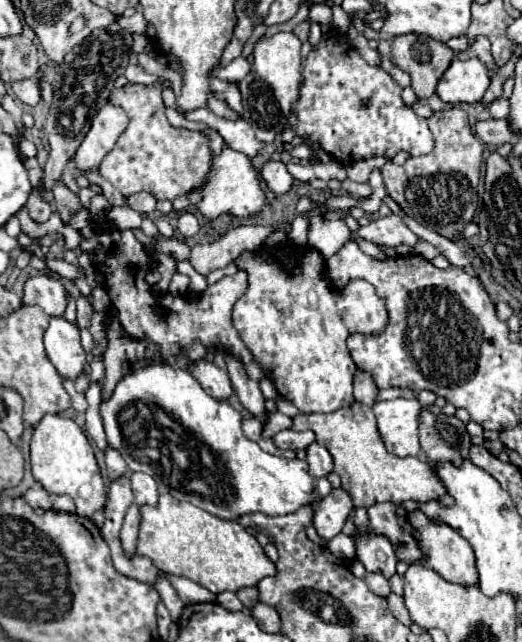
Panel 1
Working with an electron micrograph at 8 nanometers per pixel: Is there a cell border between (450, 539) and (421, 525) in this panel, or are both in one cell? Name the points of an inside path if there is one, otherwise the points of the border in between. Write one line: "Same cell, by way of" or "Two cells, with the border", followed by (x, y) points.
Same cell, by way of (436, 539)

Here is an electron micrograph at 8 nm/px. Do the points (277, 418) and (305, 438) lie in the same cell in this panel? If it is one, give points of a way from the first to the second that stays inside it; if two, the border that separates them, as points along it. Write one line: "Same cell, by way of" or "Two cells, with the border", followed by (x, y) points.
Two cells, with the border (291, 429), (279, 431), (279, 433), (277, 433), (275, 437), (273, 437), (273, 441), (277, 447), (283, 450), (293, 450), (296, 452)

